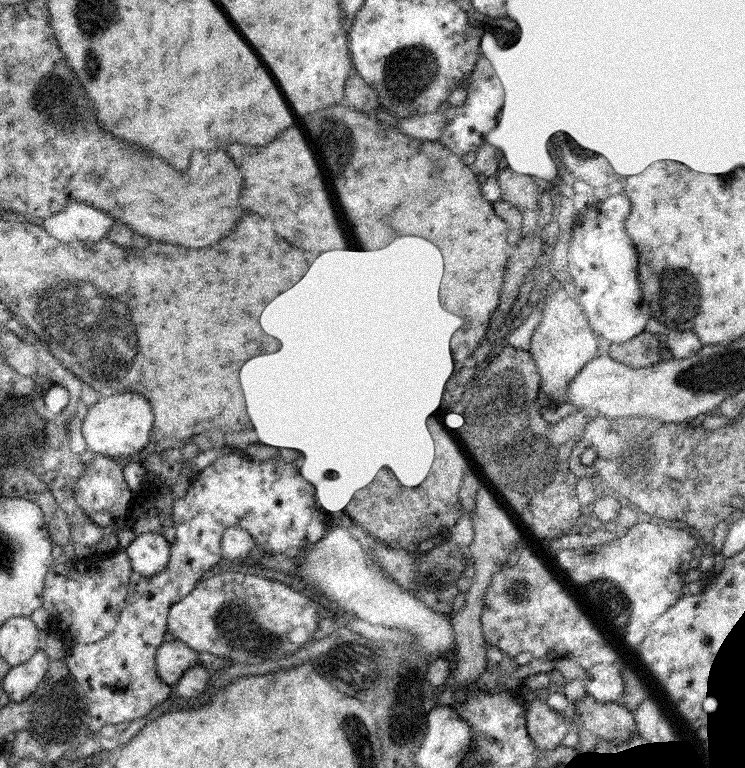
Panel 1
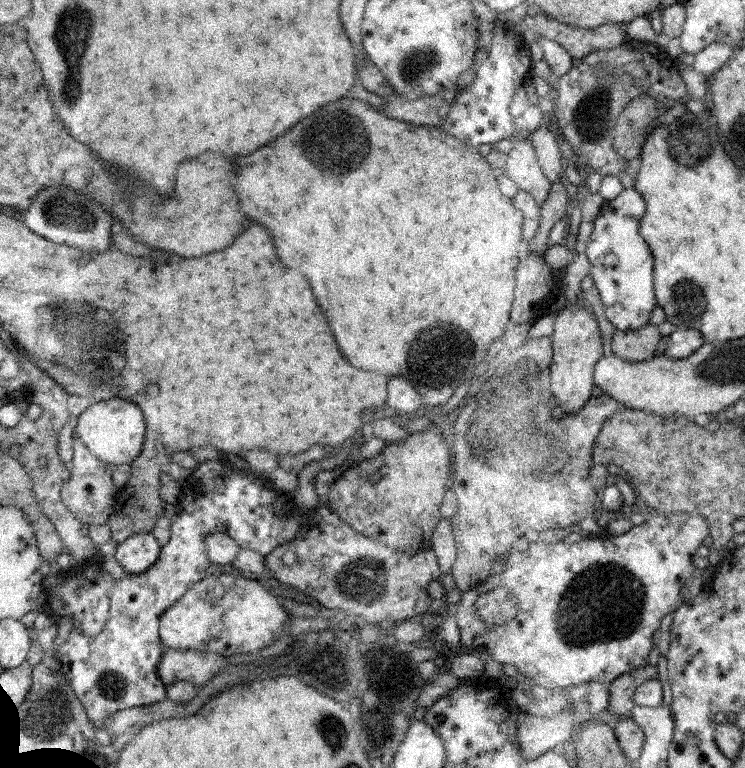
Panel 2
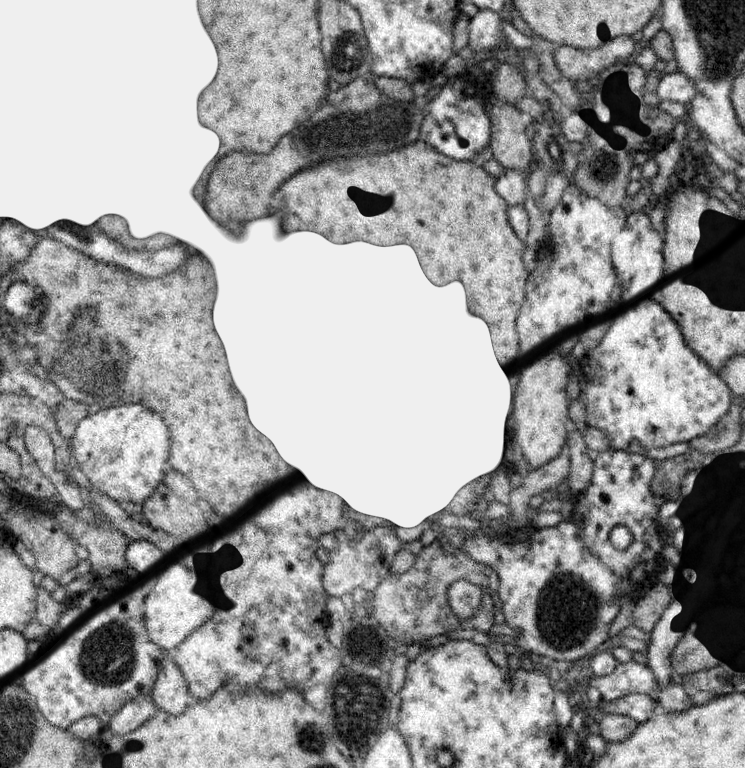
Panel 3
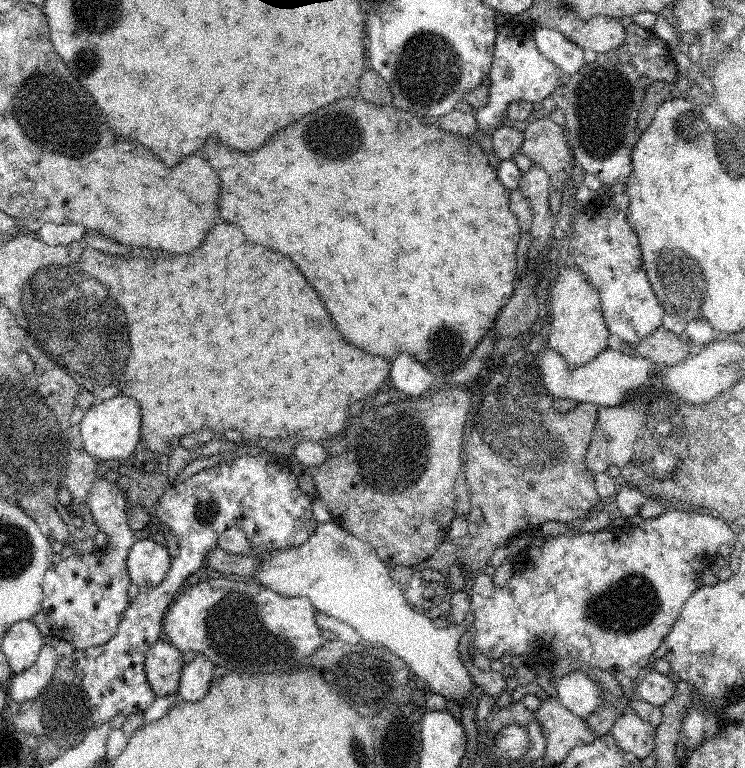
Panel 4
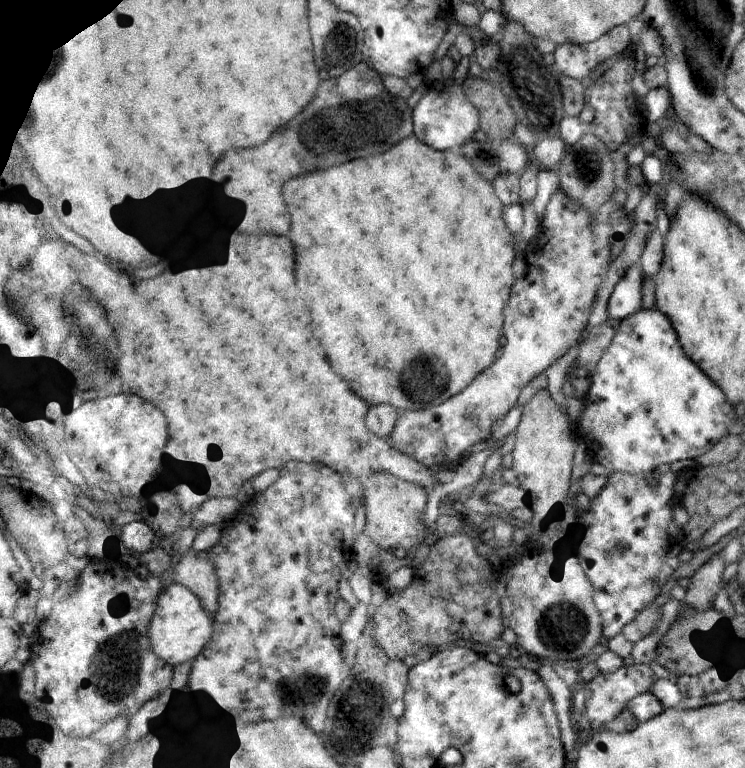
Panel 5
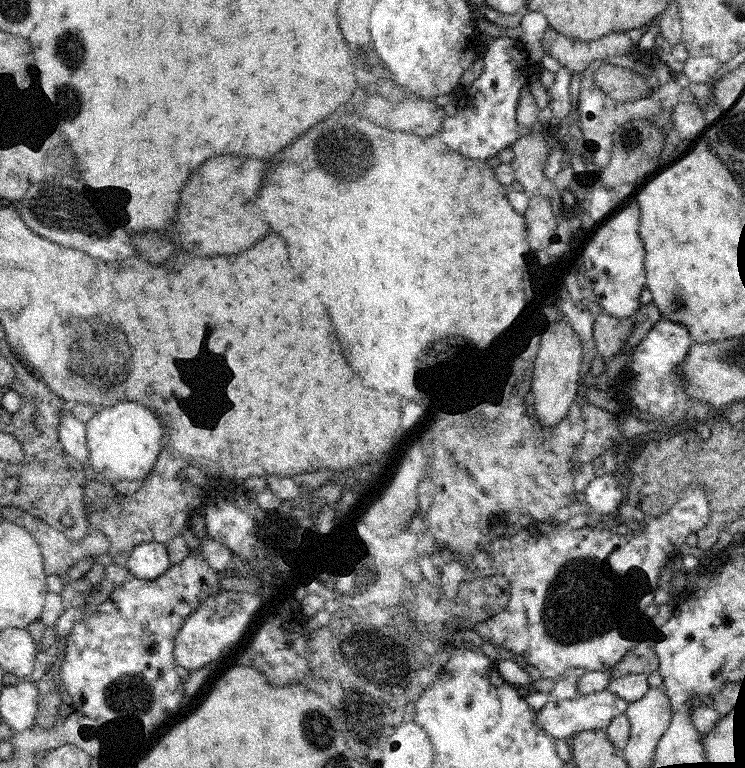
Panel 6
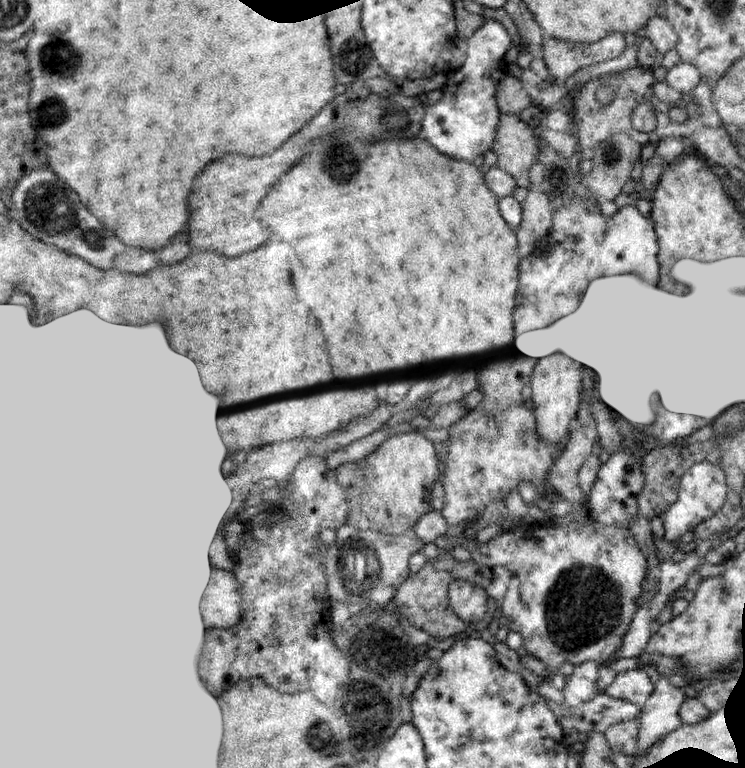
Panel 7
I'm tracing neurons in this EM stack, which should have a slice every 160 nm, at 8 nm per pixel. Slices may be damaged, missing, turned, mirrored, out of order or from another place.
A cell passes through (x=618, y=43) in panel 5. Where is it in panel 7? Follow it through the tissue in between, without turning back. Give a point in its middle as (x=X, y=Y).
(x=563, y=59)

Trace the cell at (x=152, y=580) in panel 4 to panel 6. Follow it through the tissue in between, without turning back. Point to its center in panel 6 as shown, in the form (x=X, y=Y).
(x=150, y=561)

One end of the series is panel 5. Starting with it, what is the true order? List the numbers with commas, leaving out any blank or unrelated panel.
5, 3, 7, 6, 2, 1, 4

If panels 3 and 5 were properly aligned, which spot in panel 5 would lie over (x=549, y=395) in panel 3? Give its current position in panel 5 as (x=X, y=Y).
(x=559, y=411)

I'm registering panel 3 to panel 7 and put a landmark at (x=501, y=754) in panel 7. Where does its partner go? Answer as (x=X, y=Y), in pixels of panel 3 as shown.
(x=497, y=753)

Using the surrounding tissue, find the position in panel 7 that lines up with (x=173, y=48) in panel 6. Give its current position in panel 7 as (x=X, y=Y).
(x=169, y=50)

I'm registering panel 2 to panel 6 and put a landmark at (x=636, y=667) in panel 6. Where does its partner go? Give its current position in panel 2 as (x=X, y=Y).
(x=644, y=674)

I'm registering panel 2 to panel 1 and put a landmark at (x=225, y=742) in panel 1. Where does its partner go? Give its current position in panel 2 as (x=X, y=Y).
(x=219, y=746)

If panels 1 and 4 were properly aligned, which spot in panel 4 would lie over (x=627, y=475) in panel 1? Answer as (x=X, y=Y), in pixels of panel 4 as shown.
(x=642, y=466)

